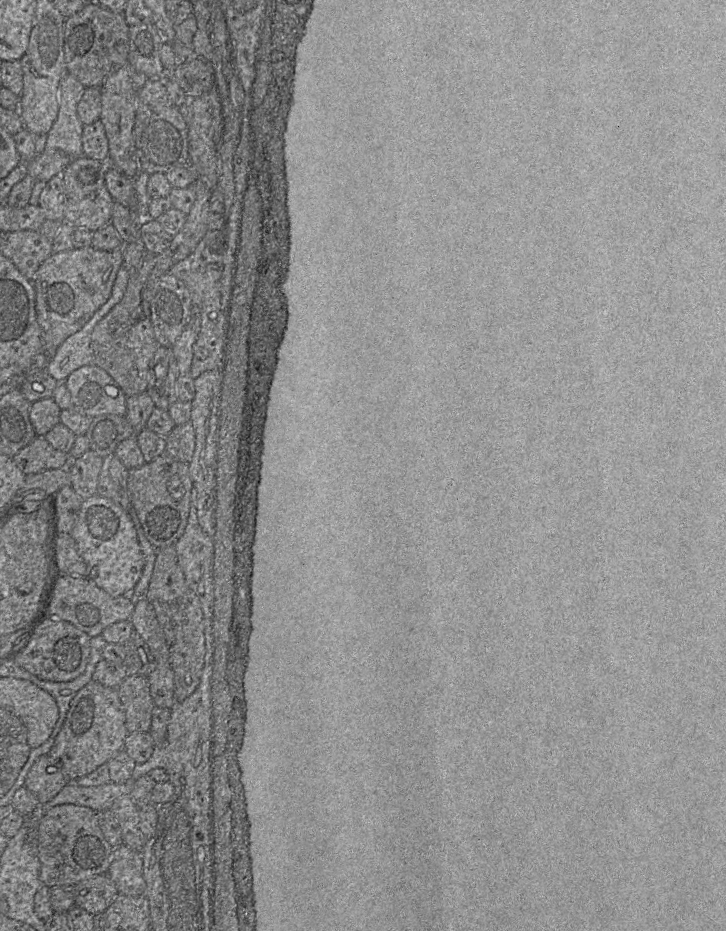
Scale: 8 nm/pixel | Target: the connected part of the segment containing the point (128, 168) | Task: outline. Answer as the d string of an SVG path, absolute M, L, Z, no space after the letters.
M127 54L127 65L122 66L111 74L105 82L100 86L101 92L101 112L100 121L103 124L107 142L109 154L107 161L109 163L109 168L116 168L128 179L134 179L140 172L139 160L137 157L136 149L133 140L133 126L136 115L136 105L137 105L137 88L133 82L132 77L132 67L128 64L128 54Z

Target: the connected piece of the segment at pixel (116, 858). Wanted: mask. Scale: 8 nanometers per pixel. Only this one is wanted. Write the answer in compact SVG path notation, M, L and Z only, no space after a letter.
M124 844L115 847L106 874L115 885L118 894L129 896L144 894L145 881L139 851Z

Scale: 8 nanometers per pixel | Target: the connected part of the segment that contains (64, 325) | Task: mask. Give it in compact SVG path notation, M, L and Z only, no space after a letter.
M94 247L72 248L53 253L38 268L31 280L35 291L35 310L42 330L43 346L30 371L46 370L49 359L70 335L80 330L109 298L119 269L123 248L102 251Z

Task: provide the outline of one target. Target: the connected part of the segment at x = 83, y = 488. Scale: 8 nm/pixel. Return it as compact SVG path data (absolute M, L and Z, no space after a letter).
M88 449L81 456L71 458L67 466L70 474L70 485L82 500L96 494L102 459Z

